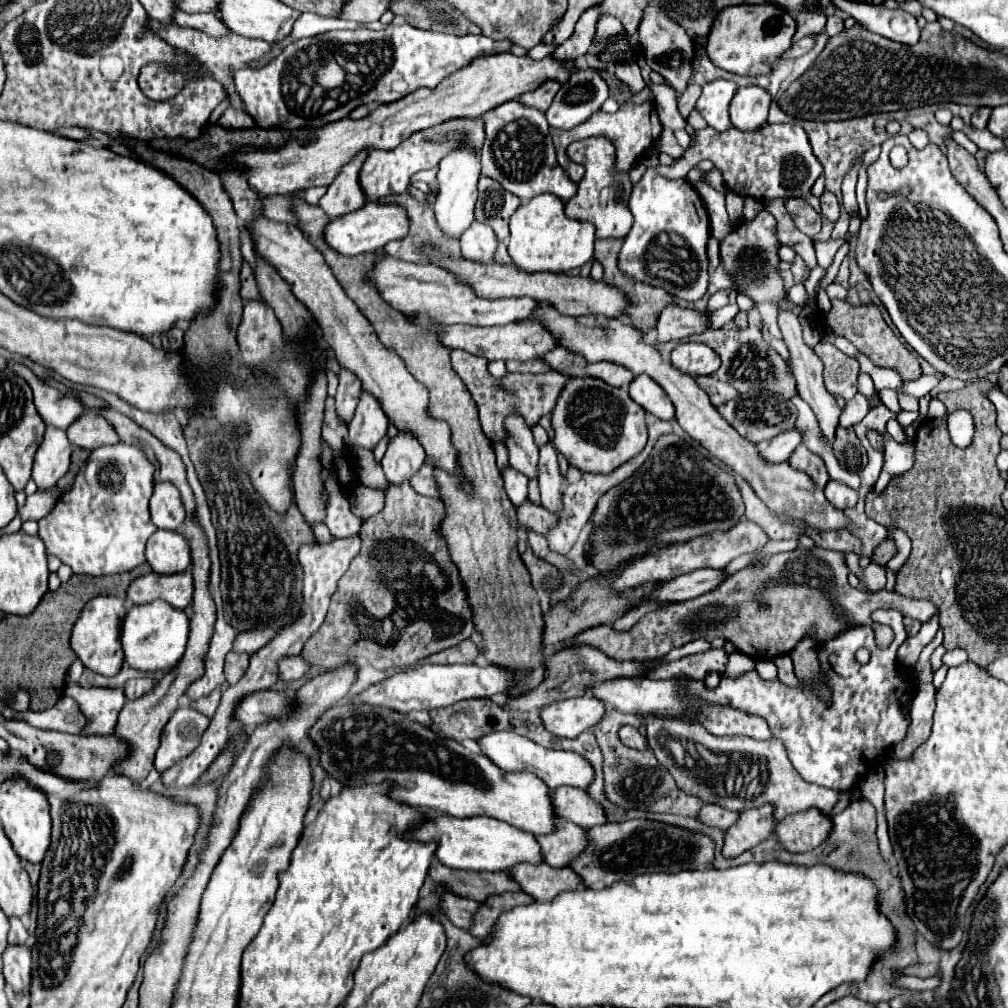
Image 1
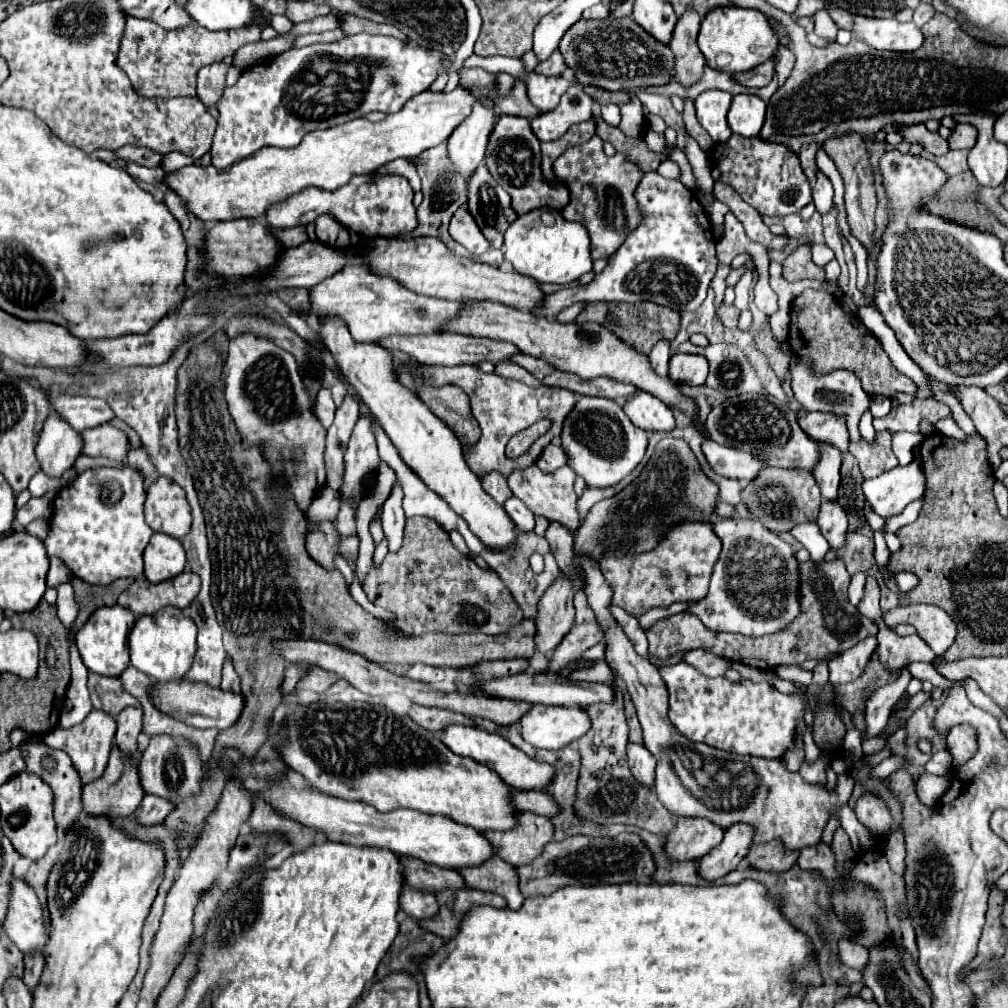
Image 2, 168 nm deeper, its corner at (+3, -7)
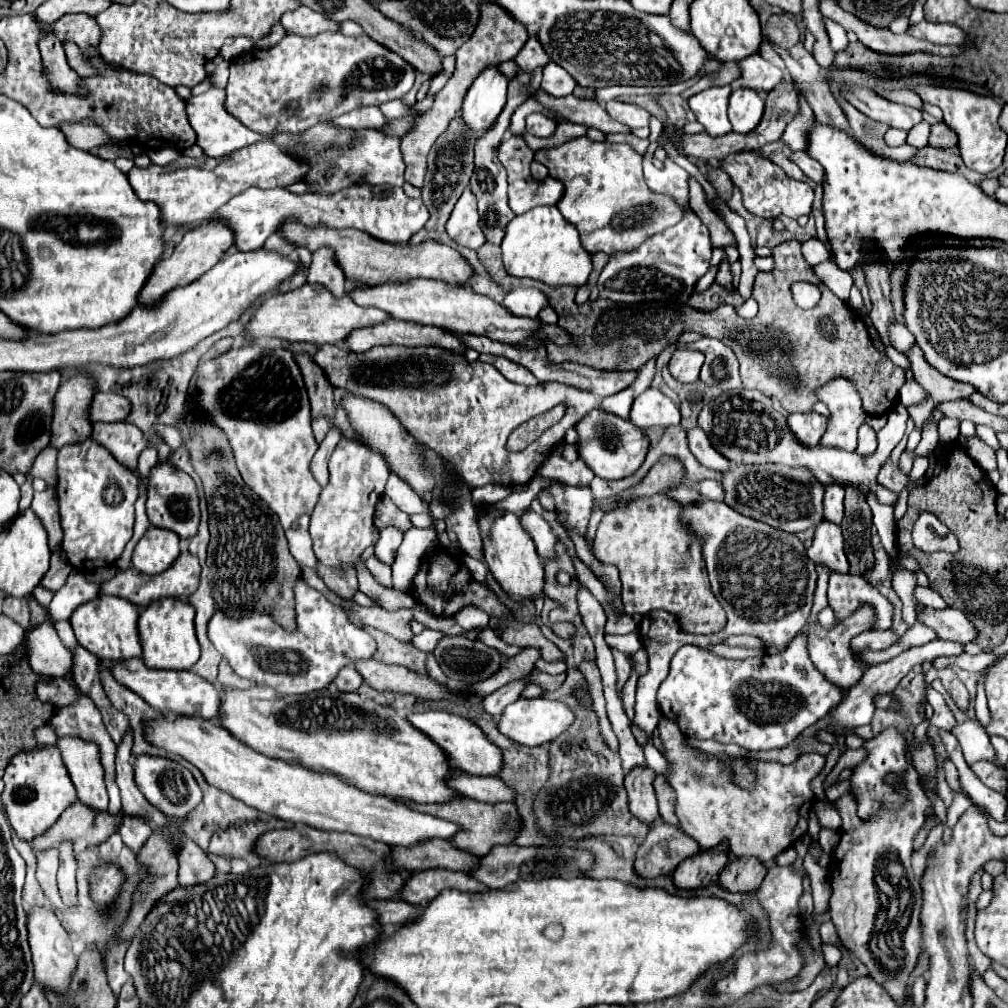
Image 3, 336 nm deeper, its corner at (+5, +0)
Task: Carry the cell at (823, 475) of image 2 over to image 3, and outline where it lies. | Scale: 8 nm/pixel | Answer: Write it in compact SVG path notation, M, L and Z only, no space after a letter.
M827 485L827 487L825 487L823 505L825 505L825 519L827 519L827 521L841 525L843 515L845 515L843 497L845 497L845 491L843 491L839 485Z

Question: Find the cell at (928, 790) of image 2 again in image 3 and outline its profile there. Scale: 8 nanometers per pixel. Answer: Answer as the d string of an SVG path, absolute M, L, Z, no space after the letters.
M967 721L959 727L955 727L953 735L957 737L959 745L963 745L963 755L965 755L965 761L969 765L975 763L975 761L981 761L981 759L995 763L995 751L991 747L989 735L981 727L981 723Z

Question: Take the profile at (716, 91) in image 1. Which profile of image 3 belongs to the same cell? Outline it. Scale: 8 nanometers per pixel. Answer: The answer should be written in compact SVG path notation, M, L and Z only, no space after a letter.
M731 85L705 89L689 99L689 109L695 113L697 121L713 137L731 131L727 119L727 101L731 95Z

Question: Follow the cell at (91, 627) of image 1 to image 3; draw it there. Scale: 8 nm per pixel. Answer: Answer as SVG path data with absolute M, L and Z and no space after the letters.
M95 597L83 605L79 605L71 615L71 625L75 631L77 641L97 655L99 659L129 659L129 657L141 657L141 641L137 635L137 619L139 609L121 597Z

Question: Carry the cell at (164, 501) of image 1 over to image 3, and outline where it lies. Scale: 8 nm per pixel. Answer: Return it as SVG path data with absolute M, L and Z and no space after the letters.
M157 463L149 473L149 495L147 495L147 517L155 527L165 527L175 531L181 539L189 539L197 535L197 527L201 521L199 511L199 493L195 481L181 469L169 463Z

